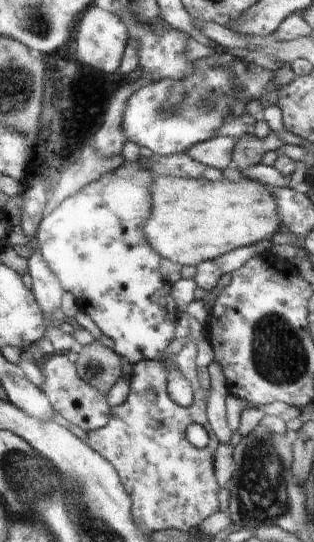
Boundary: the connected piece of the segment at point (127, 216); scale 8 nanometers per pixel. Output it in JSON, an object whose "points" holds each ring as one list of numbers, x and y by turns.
{"points":[[125,161,101,179,85,185,41,219,37,239,43,256,38,244,35,248,59,279,63,291,75,297,80,309,90,312,93,322,113,341,114,353,132,366,143,360,164,360,158,356,172,342,179,317,169,283,159,271,161,257,149,247,143,231,151,215,151,175,152,172,141,169,139,163]]}

